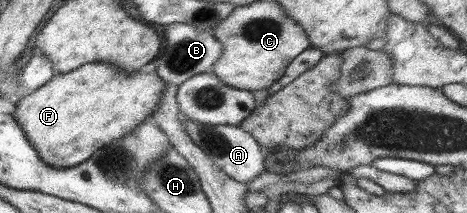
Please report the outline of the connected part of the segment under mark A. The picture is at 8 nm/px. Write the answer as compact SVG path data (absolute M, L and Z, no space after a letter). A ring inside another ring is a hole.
M181 116L184 133L205 153L217 168L242 185L248 185L254 176L264 172L266 154L262 146L240 126L204 125Z

